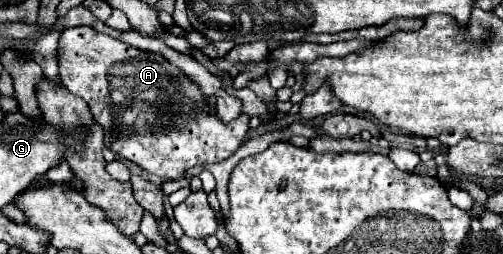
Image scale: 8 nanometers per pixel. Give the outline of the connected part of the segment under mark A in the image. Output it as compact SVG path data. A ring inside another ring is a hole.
M75 26L63 30L59 38L57 58L61 84L71 94L81 96L89 104L93 118L105 130L109 130L109 122L121 122L121 126L131 126L131 130L137 130L137 138L123 138L123 142L113 142L113 146L109 148L123 158L139 164L149 174L161 176L163 180L177 180L197 164L215 164L229 158L237 152L245 132L249 130L249 116L241 116L233 124L223 124L217 116L209 114L205 102L207 96L203 96L201 90L193 82L189 82L185 74L181 74L181 70L169 66L169 62L165 62L165 58L161 58L159 54L137 50L113 36L97 32L91 26Z

